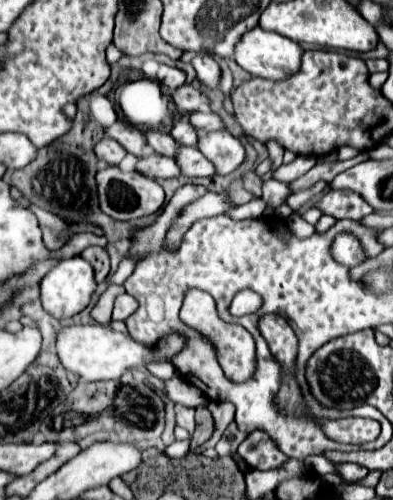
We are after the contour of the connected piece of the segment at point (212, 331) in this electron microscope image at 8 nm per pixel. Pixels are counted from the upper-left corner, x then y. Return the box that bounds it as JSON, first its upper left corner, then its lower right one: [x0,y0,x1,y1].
[179,289,255,383]

